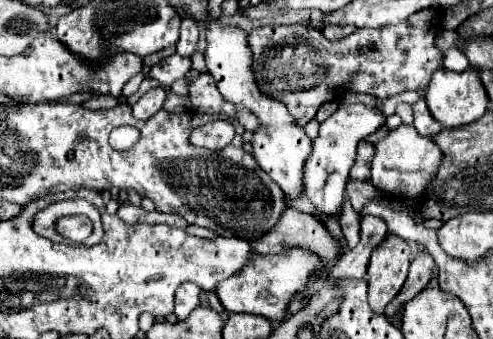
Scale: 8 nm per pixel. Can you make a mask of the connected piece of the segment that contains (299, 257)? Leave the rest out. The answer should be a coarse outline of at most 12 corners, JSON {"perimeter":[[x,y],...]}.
{"perimeter":[[307,250],[253,254],[217,286],[227,312],[279,322],[307,276]]}

